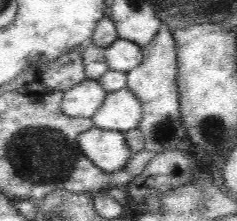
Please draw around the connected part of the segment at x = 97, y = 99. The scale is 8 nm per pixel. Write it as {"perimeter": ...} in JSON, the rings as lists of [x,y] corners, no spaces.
{"perimeter":[[[84,79],[63,92],[60,108],[72,118],[92,118],[104,102],[106,93],[98,81]]]}

